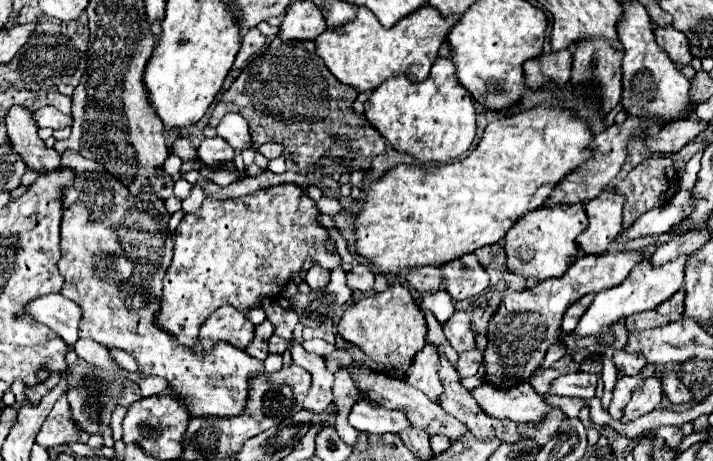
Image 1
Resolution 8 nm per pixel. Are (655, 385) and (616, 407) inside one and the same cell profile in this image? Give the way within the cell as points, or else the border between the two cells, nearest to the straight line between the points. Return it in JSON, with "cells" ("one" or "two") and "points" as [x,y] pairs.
{"cells":"two","points":[[620,419],[623,408],[631,400],[633,392],[640,388],[640,385],[643,385],[646,379],[656,374]]}

